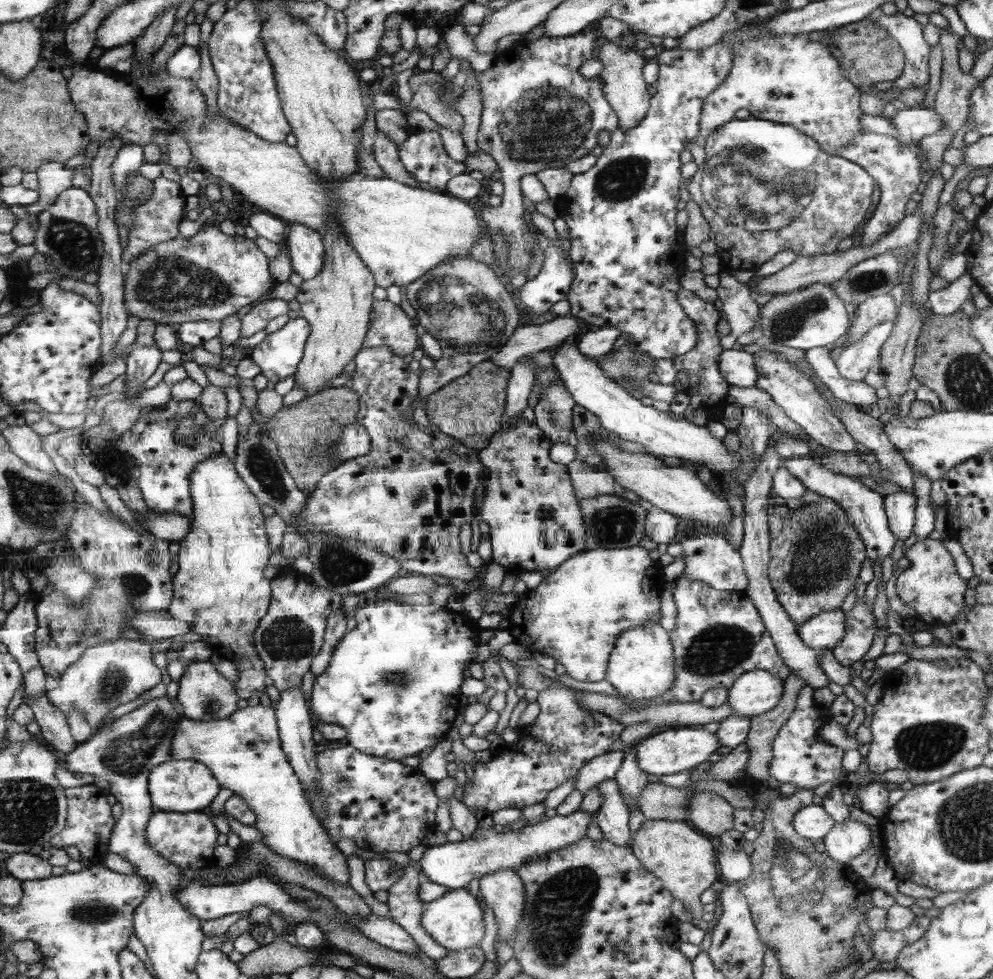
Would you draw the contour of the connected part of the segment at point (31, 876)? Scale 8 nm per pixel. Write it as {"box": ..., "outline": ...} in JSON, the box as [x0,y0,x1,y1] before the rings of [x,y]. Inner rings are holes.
{"box":[6,853,52,880],"outline":[[[30,853],[11,854],[6,860],[8,873],[20,880],[38,880],[52,876],[52,864]]]}

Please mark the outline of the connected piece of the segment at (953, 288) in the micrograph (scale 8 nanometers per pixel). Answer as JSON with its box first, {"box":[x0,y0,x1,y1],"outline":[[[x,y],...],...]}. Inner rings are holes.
{"box":[927,272,975,316],"outline":[[[968,272],[940,290],[929,289],[927,306],[940,316],[950,316],[960,312],[961,306],[971,293],[975,280]]]}

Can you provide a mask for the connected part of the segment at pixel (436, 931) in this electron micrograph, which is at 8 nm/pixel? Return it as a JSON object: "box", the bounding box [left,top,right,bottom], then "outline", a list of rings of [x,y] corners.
{"box":[420,889,486,952],"outline":[[[450,889],[440,898],[425,903],[420,922],[422,928],[432,935],[440,943],[440,946],[454,952],[478,946],[486,934],[480,902],[466,889]]]}

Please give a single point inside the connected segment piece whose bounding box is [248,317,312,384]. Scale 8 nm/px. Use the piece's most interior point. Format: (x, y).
(279, 355)

